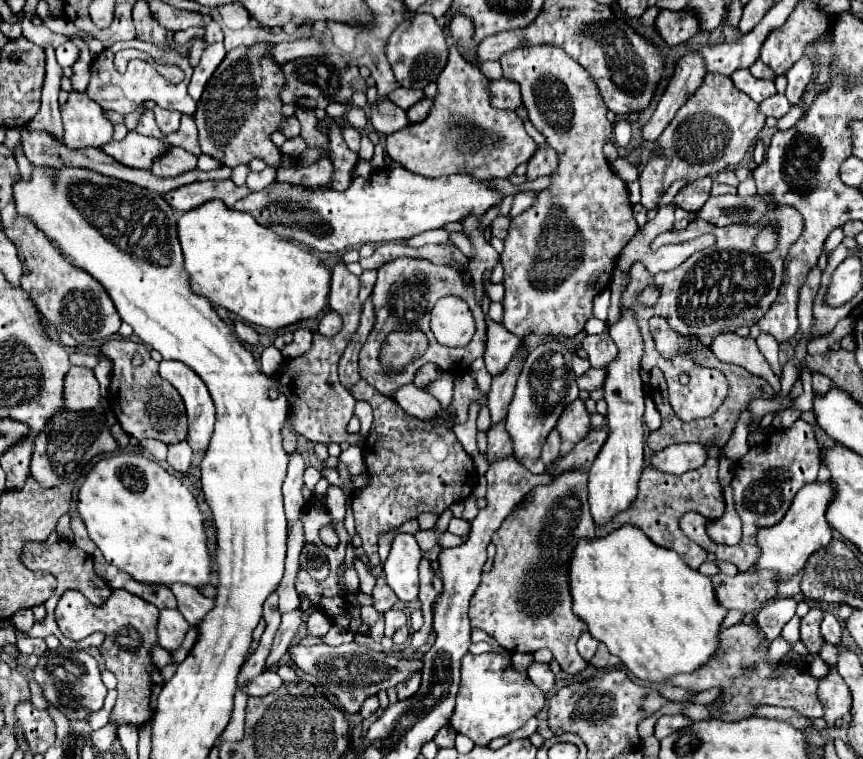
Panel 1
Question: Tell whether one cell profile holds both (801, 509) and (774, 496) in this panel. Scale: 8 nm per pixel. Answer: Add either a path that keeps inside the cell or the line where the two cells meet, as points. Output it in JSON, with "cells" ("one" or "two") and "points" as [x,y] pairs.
{"cells":"two","points":[[756,568],[761,554],[760,547],[757,545],[758,532],[762,528],[772,527],[780,522],[790,509],[796,494],[807,483],[817,481]]}

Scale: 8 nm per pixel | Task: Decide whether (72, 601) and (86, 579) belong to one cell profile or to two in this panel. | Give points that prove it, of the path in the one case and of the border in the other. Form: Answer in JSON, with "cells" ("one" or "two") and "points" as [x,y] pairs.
{"cells":"two","points":[[78,641],[66,638],[60,628],[58,628],[55,612],[60,598],[68,590],[78,591],[94,606],[100,607],[106,602],[113,591]]}

